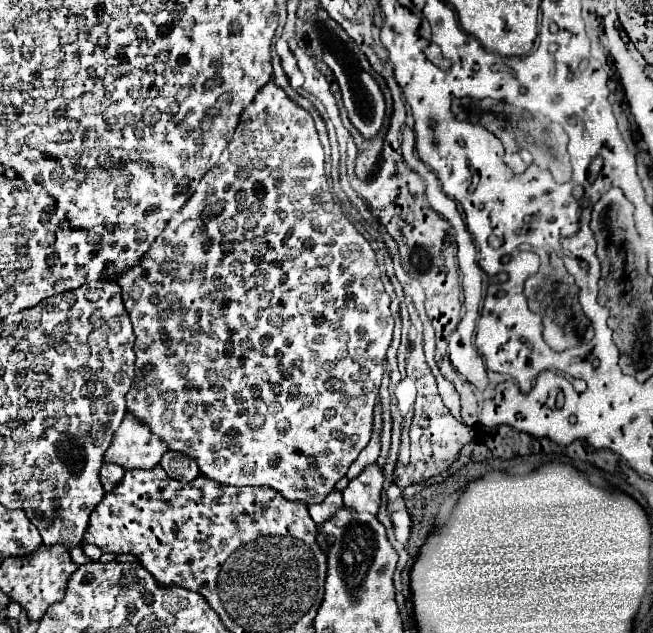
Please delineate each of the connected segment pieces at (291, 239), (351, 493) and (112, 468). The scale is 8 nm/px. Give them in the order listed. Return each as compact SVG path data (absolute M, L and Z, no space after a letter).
M270 80L242 112L234 138L222 152L220 162L200 180L190 202L170 218L162 234L154 240L154 246L144 254L142 262L124 270L116 282L122 288L124 306L136 334L136 376L126 394L128 414L146 422L150 432L158 434L170 450L194 458L200 472L220 484L236 488L268 486L288 500L302 500L306 504L322 502L370 440L372 410L384 374L386 350L392 344L394 318L388 308L390 296L382 286L370 242L354 228L332 198L332 188L324 176L324 152L312 114L290 100L288 94Z
M374 462L366 466L354 480L344 488L344 504L348 508L376 514L380 506L380 494L384 486L384 470Z
M106 462L100 470L100 480L102 480L106 492L114 490L114 486L122 480L122 476L124 476L124 468L118 464L112 464L112 462Z

